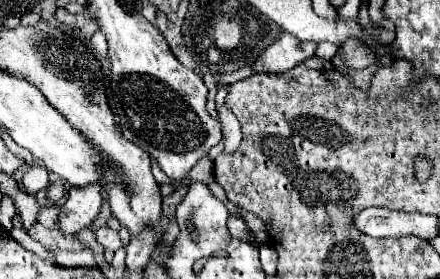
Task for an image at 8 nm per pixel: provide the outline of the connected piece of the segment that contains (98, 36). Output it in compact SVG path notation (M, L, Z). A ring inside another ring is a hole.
M97 31L89 41L91 42L87 44L87 49L89 49L96 58L105 58L107 56L108 44L105 35L103 35L101 31Z

